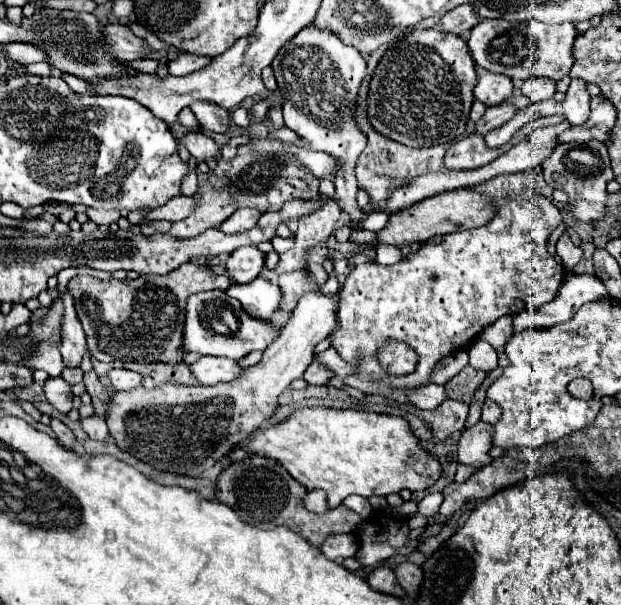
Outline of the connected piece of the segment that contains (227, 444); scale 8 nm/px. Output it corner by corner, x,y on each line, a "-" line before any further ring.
320,287
304,293
274,343
266,347
260,363
244,369
244,375
236,383
218,383
212,387
162,383
154,389
134,387
130,391
114,391
106,413
110,435
122,451
154,469
200,475
216,461
222,461
230,449
242,443
248,433
262,427
274,413
278,395
294,379
300,379
314,361
316,343
334,331
336,309
334,293
322,293

